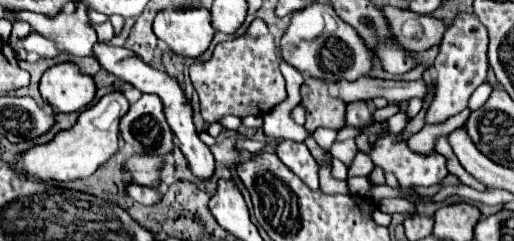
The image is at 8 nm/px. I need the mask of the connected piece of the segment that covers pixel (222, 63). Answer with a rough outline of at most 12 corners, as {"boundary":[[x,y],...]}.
{"boundary":[[267,24],[189,76],[201,116],[265,116],[287,94]]}

